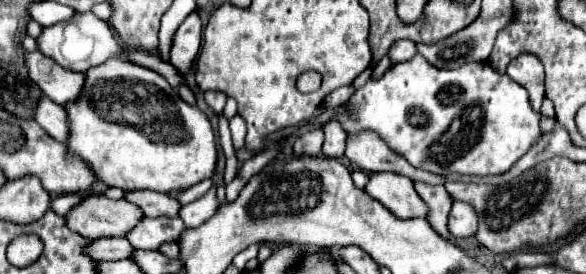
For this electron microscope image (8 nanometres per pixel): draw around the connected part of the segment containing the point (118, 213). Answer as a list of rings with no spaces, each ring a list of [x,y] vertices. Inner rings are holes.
[[[86,195],[68,211],[66,225],[84,239],[102,239],[124,237],[140,219],[142,211],[126,199]]]

